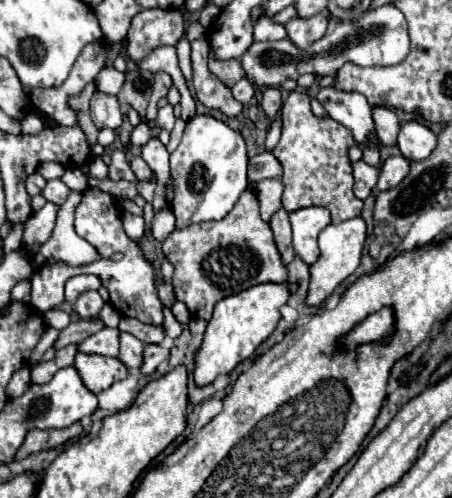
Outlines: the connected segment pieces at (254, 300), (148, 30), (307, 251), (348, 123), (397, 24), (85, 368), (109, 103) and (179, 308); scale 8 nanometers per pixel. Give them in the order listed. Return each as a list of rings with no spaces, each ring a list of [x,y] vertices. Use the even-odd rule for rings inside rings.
[[[264,283],[256,285],[252,289],[246,289],[238,295],[226,297],[214,305],[214,315],[206,325],[202,345],[196,353],[194,361],[194,385],[204,387],[216,381],[218,375],[228,375],[232,369],[254,355],[258,345],[266,341],[272,331],[276,329],[280,321],[280,307],[288,301],[290,293],[296,291],[296,285],[276,285],[276,283]]]
[[[148,9],[132,19],[126,37],[126,53],[140,63],[150,51],[162,45],[176,45],[184,35],[184,17],[178,9]]]
[[[306,207],[298,209],[290,215],[290,225],[294,233],[294,251],[296,255],[312,265],[320,257],[318,249],[318,233],[330,225],[330,213],[324,207]]]
[[[334,87],[320,89],[316,99],[324,105],[328,115],[352,131],[360,149],[380,149],[382,143],[374,131],[372,107],[360,93],[346,93]]]
[[[382,5],[358,21],[344,21],[338,25],[330,25],[322,39],[312,43],[308,49],[296,49],[288,39],[280,41],[264,41],[252,43],[250,49],[240,57],[242,69],[246,71],[246,79],[258,87],[280,87],[286,79],[298,79],[304,73],[312,75],[336,75],[338,69],[352,61],[362,67],[370,65],[398,65],[410,53],[410,39],[404,15],[394,5]]]
[[[76,353],[74,369],[80,373],[84,387],[98,395],[112,383],[128,375],[126,365],[114,357],[88,357],[86,353]]]
[[[96,91],[90,99],[90,117],[98,129],[118,129],[122,125],[122,111],[118,99]]]
[[[176,301],[176,303],[172,305],[172,313],[174,313],[176,321],[186,327],[186,323],[190,321],[190,313],[188,313],[188,309],[186,309],[186,305],[184,305],[182,301]]]

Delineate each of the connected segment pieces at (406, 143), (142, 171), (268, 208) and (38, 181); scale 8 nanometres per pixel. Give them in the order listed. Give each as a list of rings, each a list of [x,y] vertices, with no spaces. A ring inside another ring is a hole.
[[[408,121],[398,135],[398,149],[408,161],[426,159],[436,147],[436,135],[420,121]]]
[[[134,157],[130,165],[132,165],[134,175],[136,175],[140,181],[148,181],[148,179],[152,177],[152,171],[148,169],[148,165],[146,165],[146,161],[144,161],[142,157]]]
[[[262,179],[254,185],[260,201],[260,217],[262,221],[270,221],[270,217],[282,207],[282,179]]]
[[[32,173],[32,177],[28,177],[28,181],[26,181],[26,189],[30,195],[40,195],[44,187],[46,187],[46,179],[38,173]]]

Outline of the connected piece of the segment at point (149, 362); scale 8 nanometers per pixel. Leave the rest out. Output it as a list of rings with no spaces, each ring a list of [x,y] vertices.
[[[146,345],[144,347],[144,361],[142,361],[142,365],[140,365],[140,373],[142,375],[152,375],[154,373],[154,369],[162,363],[162,361],[166,361],[168,359],[168,349],[164,349],[164,347],[160,347],[160,345]]]

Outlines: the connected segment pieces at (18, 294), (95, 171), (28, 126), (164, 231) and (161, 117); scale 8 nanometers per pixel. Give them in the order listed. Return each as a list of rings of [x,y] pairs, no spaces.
[[[22,279],[14,285],[12,293],[10,293],[10,303],[30,303],[30,279]]]
[[[94,157],[90,161],[90,173],[94,179],[108,179],[108,167],[100,157]]]
[[[28,113],[28,115],[22,119],[22,133],[24,133],[24,135],[38,135],[42,129],[44,129],[42,121],[40,121],[38,117],[32,117],[32,113]]]
[[[162,211],[154,217],[154,223],[152,223],[152,235],[158,239],[158,241],[164,241],[170,233],[174,231],[174,215],[170,211]]]
[[[164,105],[164,107],[160,107],[160,111],[158,111],[158,125],[162,127],[162,129],[166,129],[166,131],[172,131],[172,127],[174,127],[174,113],[172,113],[172,105]]]

